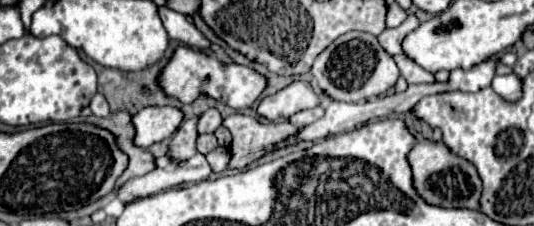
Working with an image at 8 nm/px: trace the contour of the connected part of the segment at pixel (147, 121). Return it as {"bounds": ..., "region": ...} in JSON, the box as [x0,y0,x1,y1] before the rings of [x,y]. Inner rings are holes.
{"bounds":[131,106,183,148],"region":[[[169,106],[143,108],[131,118],[135,128],[133,144],[139,148],[149,148],[151,144],[169,138],[181,124],[181,118],[183,114],[177,108],[169,108]]]}

